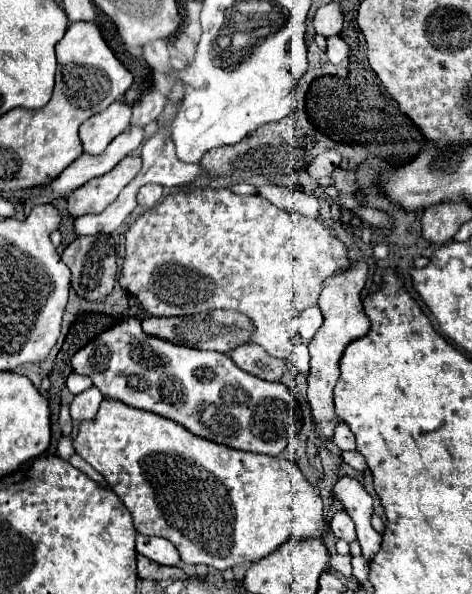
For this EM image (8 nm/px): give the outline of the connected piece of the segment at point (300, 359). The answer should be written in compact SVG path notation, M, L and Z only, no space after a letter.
M297 344L293 350L293 368L297 372L309 372L309 350L307 344Z

